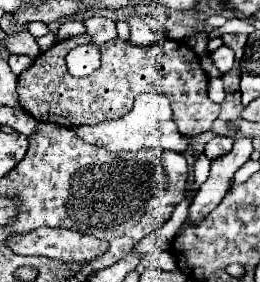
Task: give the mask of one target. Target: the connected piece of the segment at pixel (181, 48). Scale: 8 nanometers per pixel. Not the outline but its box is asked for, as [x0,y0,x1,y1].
[18,34,220,136]

